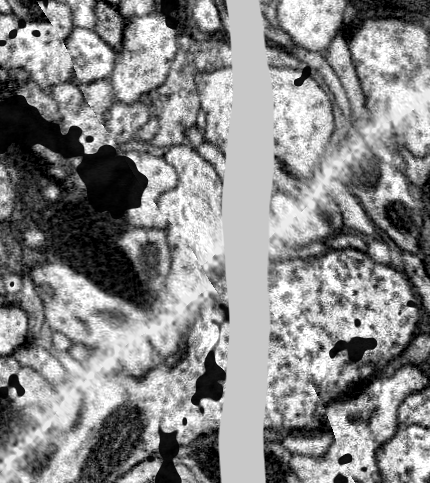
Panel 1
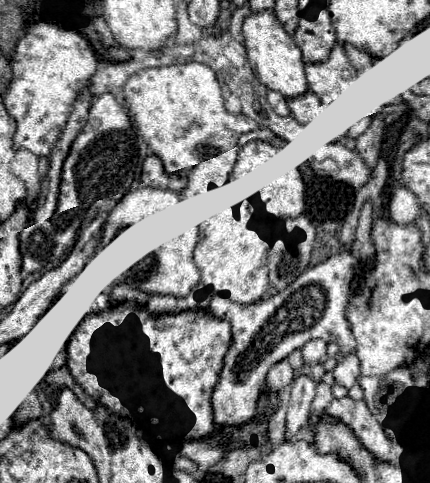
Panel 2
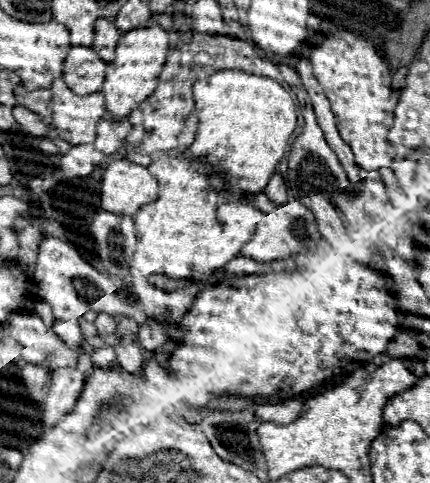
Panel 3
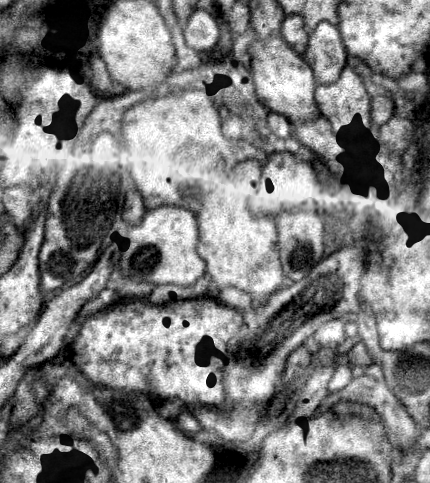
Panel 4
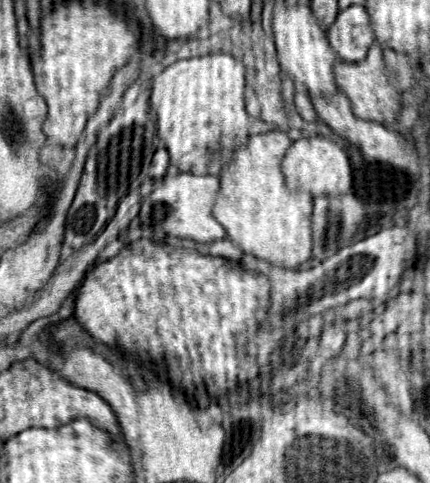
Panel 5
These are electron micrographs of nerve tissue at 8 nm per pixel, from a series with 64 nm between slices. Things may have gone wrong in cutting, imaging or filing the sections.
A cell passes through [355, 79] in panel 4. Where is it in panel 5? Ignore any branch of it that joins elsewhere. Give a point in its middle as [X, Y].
[368, 86]

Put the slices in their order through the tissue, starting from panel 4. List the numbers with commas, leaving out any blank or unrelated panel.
4, 2, 5, 3, 1

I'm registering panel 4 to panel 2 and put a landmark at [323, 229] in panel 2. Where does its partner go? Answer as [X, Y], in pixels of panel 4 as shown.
[333, 218]

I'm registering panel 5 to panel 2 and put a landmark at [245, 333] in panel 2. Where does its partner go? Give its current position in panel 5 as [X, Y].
[278, 295]

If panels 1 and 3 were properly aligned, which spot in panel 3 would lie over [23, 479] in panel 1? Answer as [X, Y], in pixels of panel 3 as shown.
[8, 461]

